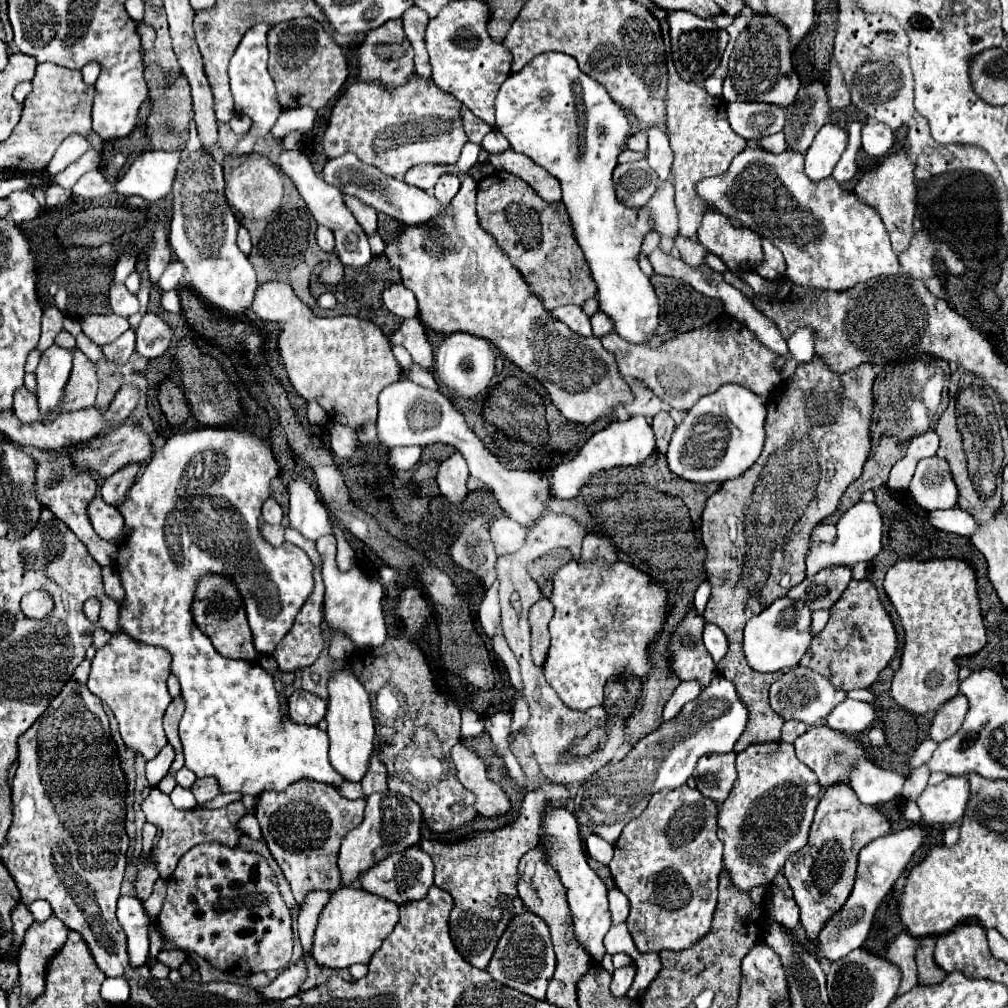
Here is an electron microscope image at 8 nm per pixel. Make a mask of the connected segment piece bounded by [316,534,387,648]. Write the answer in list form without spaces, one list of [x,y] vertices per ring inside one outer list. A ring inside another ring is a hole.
[[[333,534],[325,535],[316,541],[316,548],[323,559],[322,577],[325,586],[323,614],[331,632],[347,636],[357,648],[373,648],[385,642],[387,626],[383,618],[383,588],[379,580],[365,576],[359,568],[349,568],[341,572],[336,563],[336,539]]]

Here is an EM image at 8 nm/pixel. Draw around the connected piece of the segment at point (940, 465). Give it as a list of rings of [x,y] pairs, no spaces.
[[[937,456],[919,460],[909,492],[923,510],[953,508],[959,496],[947,462]]]

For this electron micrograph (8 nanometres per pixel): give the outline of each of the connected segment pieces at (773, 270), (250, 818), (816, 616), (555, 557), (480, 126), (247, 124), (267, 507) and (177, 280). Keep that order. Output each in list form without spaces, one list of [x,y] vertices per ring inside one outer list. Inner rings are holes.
[[[761,240],[761,248],[763,248],[763,260],[759,264],[755,264],[751,268],[751,272],[767,278],[767,280],[777,280],[785,274],[785,258],[779,252],[779,248],[775,248],[769,240]]]
[[[253,812],[245,814],[245,816],[239,820],[239,830],[241,830],[243,834],[251,836],[253,840],[259,840],[259,838],[261,838],[261,828],[259,828],[259,822],[257,822],[257,818],[255,818]]]
[[[817,610],[817,612],[811,614],[811,632],[813,632],[813,636],[815,636],[819,630],[825,628],[827,620],[829,620],[829,610]]]
[[[559,548],[559,550],[551,550],[549,554],[541,556],[533,566],[527,566],[527,572],[529,576],[539,584],[541,588],[541,594],[545,598],[551,596],[551,582],[553,582],[553,574],[571,560],[571,552],[565,550],[565,548]]]
[[[461,106],[461,118],[463,118],[463,126],[465,126],[465,132],[467,132],[469,142],[481,146],[483,136],[485,136],[487,132],[491,132],[493,128],[487,126],[483,120],[477,120],[465,106]]]
[[[235,115],[229,121],[229,125],[231,129],[233,130],[233,132],[235,132],[237,135],[240,136],[242,134],[246,134],[250,130],[252,126],[252,121],[246,115],[243,115],[243,116]]]
[[[269,498],[269,500],[263,504],[261,516],[263,516],[265,522],[269,522],[269,524],[277,524],[277,514],[283,514],[283,512],[281,512],[281,506],[279,506],[275,500]]]
[[[171,262],[169,268],[163,272],[161,280],[159,280],[159,286],[163,290],[173,290],[177,286],[181,286],[181,280],[183,280],[183,272],[185,272],[185,266],[181,262]]]

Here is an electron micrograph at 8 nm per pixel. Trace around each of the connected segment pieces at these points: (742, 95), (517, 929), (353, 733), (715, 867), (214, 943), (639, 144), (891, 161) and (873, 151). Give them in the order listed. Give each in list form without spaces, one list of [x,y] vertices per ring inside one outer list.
[[[755,16],[751,24],[737,38],[737,46],[729,60],[729,74],[723,84],[723,98],[727,102],[763,102],[787,108],[801,82],[793,70],[789,34],[773,18]]]
[[[523,912],[521,916],[515,916],[509,926],[505,928],[503,936],[497,942],[495,954],[487,966],[487,972],[495,982],[501,982],[509,988],[515,988],[527,996],[533,996],[537,1000],[545,1000],[547,986],[553,978],[555,970],[555,952],[549,936],[547,924],[533,912]]]
[[[343,666],[341,672],[335,672],[329,680],[329,704],[327,704],[327,734],[331,740],[329,762],[331,766],[349,782],[361,782],[369,770],[369,758],[373,754],[375,740],[375,724],[371,716],[369,694],[349,670]]]
[[[689,786],[655,792],[649,800],[649,806],[639,814],[639,818],[633,818],[623,828],[619,840],[615,842],[615,856],[609,864],[609,870],[617,888],[631,902],[627,928],[639,952],[679,952],[689,948],[709,932],[713,912],[717,906],[717,882],[723,870],[723,842],[717,838],[715,830],[717,806],[701,792]]]
[[[197,844],[179,860],[173,876],[167,882],[167,896],[157,916],[163,942],[185,952],[193,952],[211,962],[211,966],[217,970],[237,978],[269,970],[281,972],[289,966],[293,954],[293,918],[279,892],[277,878],[261,854],[223,844]]]
[[[641,130],[641,132],[637,132],[629,138],[629,150],[647,152],[647,134],[645,134],[645,130]]]
[[[903,150],[891,154],[889,158],[885,158],[881,162],[879,168],[873,168],[869,172],[863,174],[863,178],[859,180],[859,184],[855,186],[855,194],[857,198],[875,208],[877,214],[881,216],[889,236],[891,236],[891,246],[895,254],[901,254],[913,236],[913,218],[915,218],[915,178],[913,178],[913,170],[915,164],[911,164],[911,160],[907,158],[907,154]]]
[[[867,122],[863,126],[863,150],[873,156],[873,158],[883,158],[889,154],[895,138],[891,128],[887,128],[887,124],[879,124],[879,122]]]

